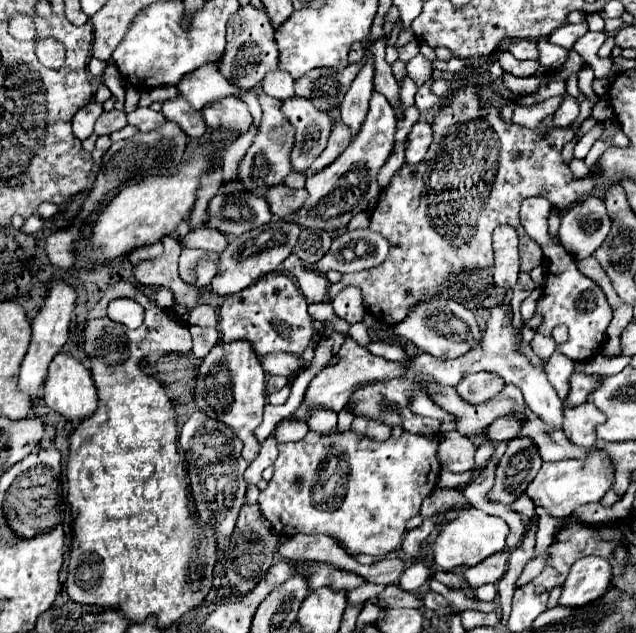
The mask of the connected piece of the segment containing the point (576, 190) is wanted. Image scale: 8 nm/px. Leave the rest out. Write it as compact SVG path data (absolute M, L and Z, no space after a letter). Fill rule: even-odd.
M470 80L464 88L452 94L448 106L444 106L434 124L434 142L428 150L424 162L420 164L404 164L400 172L392 178L392 182L380 192L378 204L370 214L370 228L380 232L390 242L388 258L376 268L344 274L340 282L330 284L330 298L334 298L346 286L358 286L362 290L362 300L368 312L386 326L396 326L402 322L414 304L424 302L432 296L440 296L442 292L456 288L468 274L476 274L480 270L488 270L494 266L492 254L492 230L500 224L514 226L520 234L520 270L530 272L540 266L544 256L536 242L532 242L524 228L520 226L520 204L528 196L542 196L550 200L560 210L566 210L582 196L588 196L594 188L594 180L590 176L576 180L570 168L562 162L560 150L566 142L572 140L570 130L560 130L560 134L544 134L544 126L540 130L528 130L524 126L504 122L500 118L500 110L494 106L478 106L476 82Z

